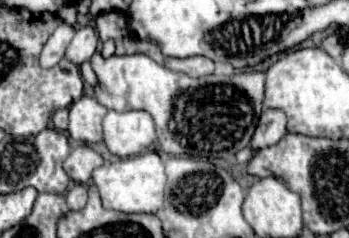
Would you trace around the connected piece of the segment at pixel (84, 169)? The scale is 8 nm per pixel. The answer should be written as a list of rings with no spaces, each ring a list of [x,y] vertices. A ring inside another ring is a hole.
[[[78,146],[70,152],[70,156],[64,160],[64,172],[76,182],[76,184],[88,184],[92,172],[102,166],[104,160],[100,154],[96,154],[88,146]]]

